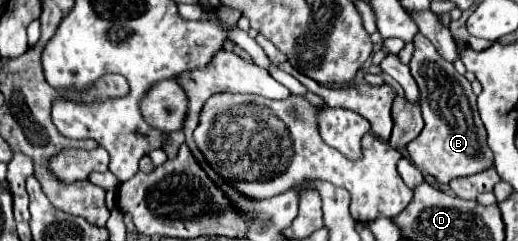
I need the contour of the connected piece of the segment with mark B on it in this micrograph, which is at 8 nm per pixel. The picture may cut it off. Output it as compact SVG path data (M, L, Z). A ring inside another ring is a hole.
M420 33L412 43L414 53L408 67L420 87L420 107L426 125L418 139L406 147L410 161L440 183L450 183L456 177L468 177L492 167L492 151L486 143L486 129L480 119L470 81L458 75L454 65L436 53L432 43L420 43Z

